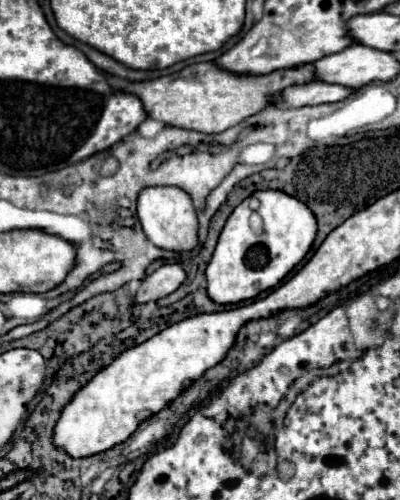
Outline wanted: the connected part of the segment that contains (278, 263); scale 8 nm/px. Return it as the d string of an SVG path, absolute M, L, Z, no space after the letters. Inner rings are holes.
M258 191L250 195L232 211L218 237L218 245L206 269L208 297L220 305L234 305L276 287L304 259L314 237L316 217L304 203L296 203L294 197L282 191ZM252 213L258 213L262 219L260 233L250 225Z

